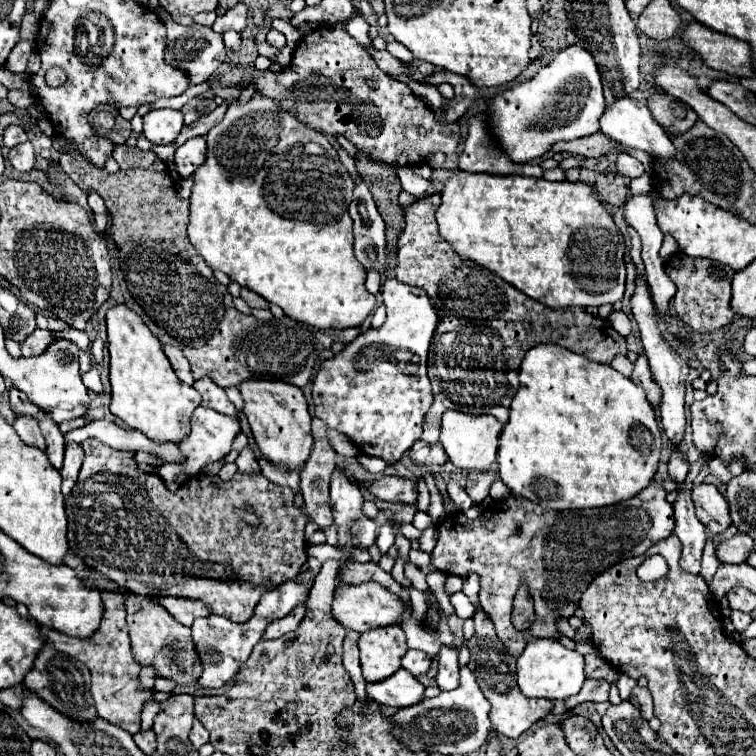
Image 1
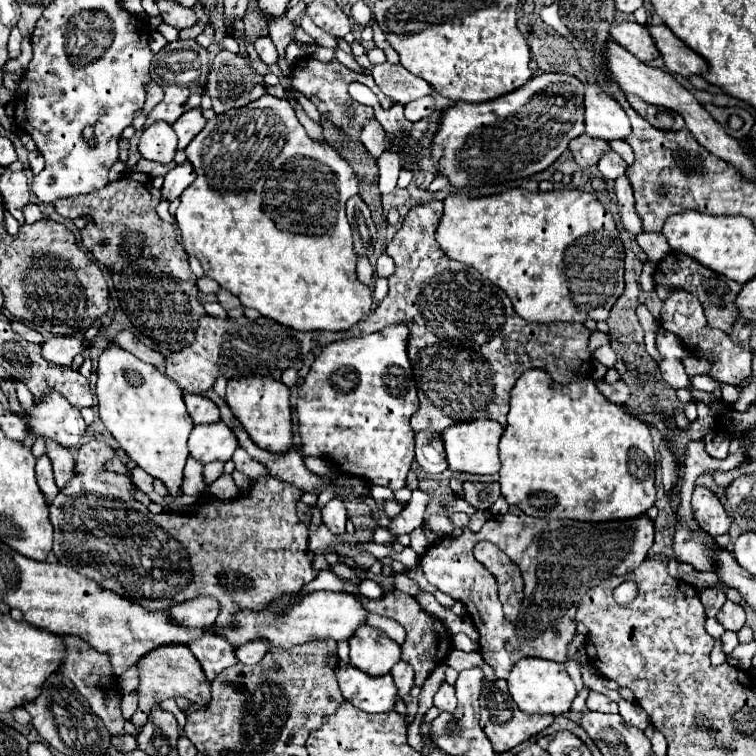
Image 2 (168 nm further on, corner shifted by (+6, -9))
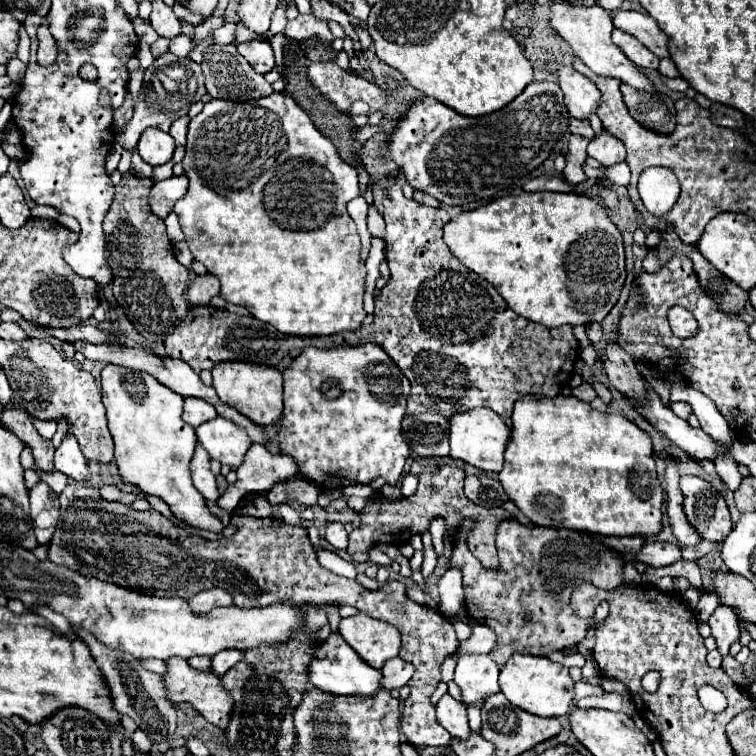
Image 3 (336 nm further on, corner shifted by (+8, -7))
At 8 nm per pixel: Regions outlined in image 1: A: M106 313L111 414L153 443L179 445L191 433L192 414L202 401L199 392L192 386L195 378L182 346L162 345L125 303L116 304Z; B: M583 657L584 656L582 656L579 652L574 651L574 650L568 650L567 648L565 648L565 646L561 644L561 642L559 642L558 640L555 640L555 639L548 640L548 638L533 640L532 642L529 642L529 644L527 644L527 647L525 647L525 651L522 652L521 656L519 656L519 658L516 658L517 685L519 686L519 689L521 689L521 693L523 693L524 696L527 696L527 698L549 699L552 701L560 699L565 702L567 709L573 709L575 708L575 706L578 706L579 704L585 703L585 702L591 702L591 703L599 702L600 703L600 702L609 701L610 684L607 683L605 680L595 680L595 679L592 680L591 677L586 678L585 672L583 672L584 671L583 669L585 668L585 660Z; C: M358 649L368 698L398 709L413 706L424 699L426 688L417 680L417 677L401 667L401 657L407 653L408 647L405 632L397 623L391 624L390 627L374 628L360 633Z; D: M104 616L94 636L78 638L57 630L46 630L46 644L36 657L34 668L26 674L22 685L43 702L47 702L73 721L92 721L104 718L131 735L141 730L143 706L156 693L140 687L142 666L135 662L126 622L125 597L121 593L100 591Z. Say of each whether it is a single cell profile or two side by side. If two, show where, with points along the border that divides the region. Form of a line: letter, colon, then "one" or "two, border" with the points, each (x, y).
A: two, border (162, 345), (164, 354), (176, 375), (182, 381), (191, 385)
B: two, border (587, 678), (580, 687), (580, 690), (567, 697), (564, 701)
C: two, border (401, 667), (377, 681), (366, 681)
D: two, border (47, 642), (75, 657), (89, 670), (89, 691), (96, 713), (100, 717)

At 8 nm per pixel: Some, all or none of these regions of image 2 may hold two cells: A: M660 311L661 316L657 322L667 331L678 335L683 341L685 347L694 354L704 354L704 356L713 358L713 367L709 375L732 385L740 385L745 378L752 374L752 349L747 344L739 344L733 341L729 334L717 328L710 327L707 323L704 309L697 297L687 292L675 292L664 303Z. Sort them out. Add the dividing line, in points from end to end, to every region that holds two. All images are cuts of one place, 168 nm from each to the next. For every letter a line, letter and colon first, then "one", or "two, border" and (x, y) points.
A: one

